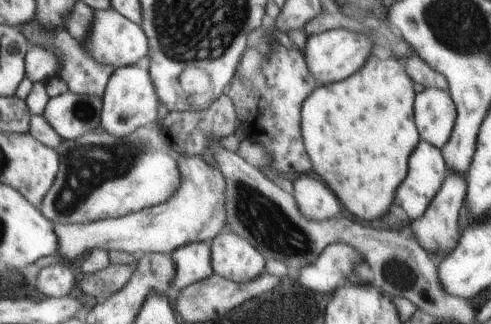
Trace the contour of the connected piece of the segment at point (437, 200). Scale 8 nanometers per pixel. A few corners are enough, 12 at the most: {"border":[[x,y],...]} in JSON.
{"border":[[447,170],[426,213],[411,221],[429,256],[461,239],[467,178]]}

